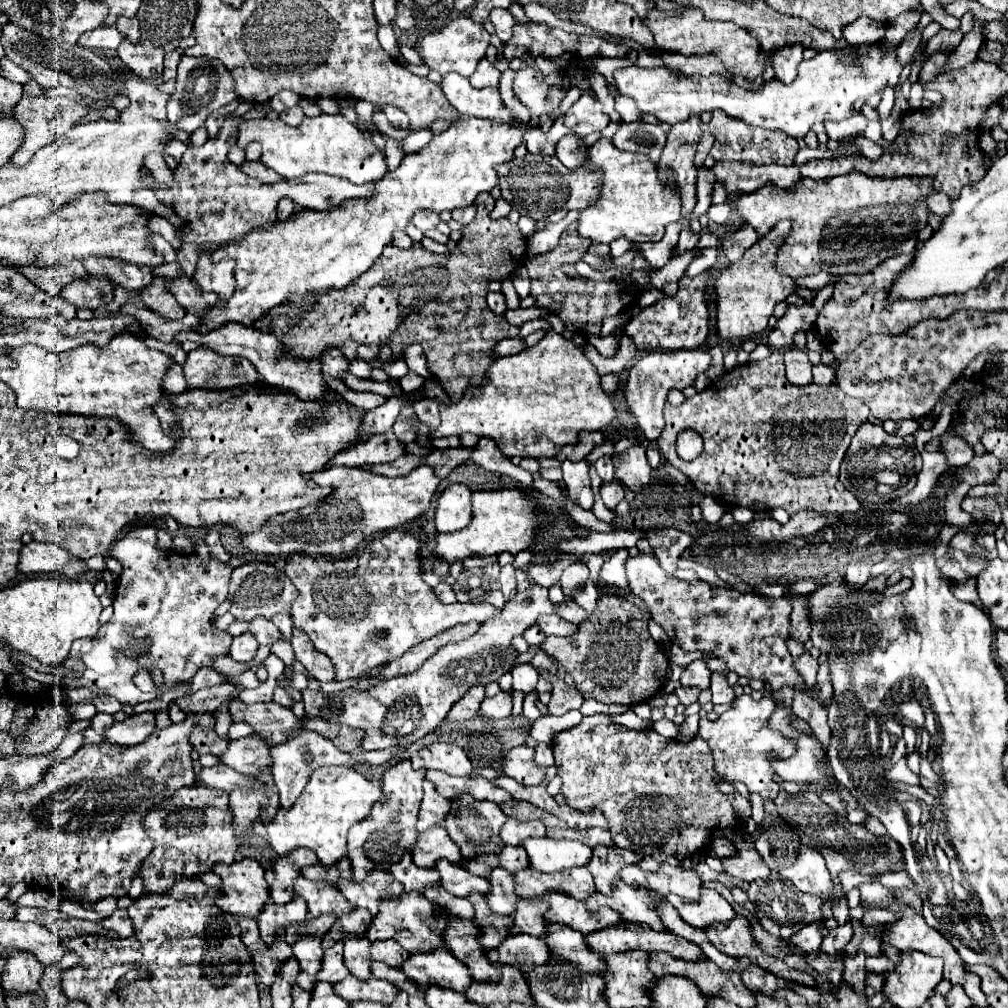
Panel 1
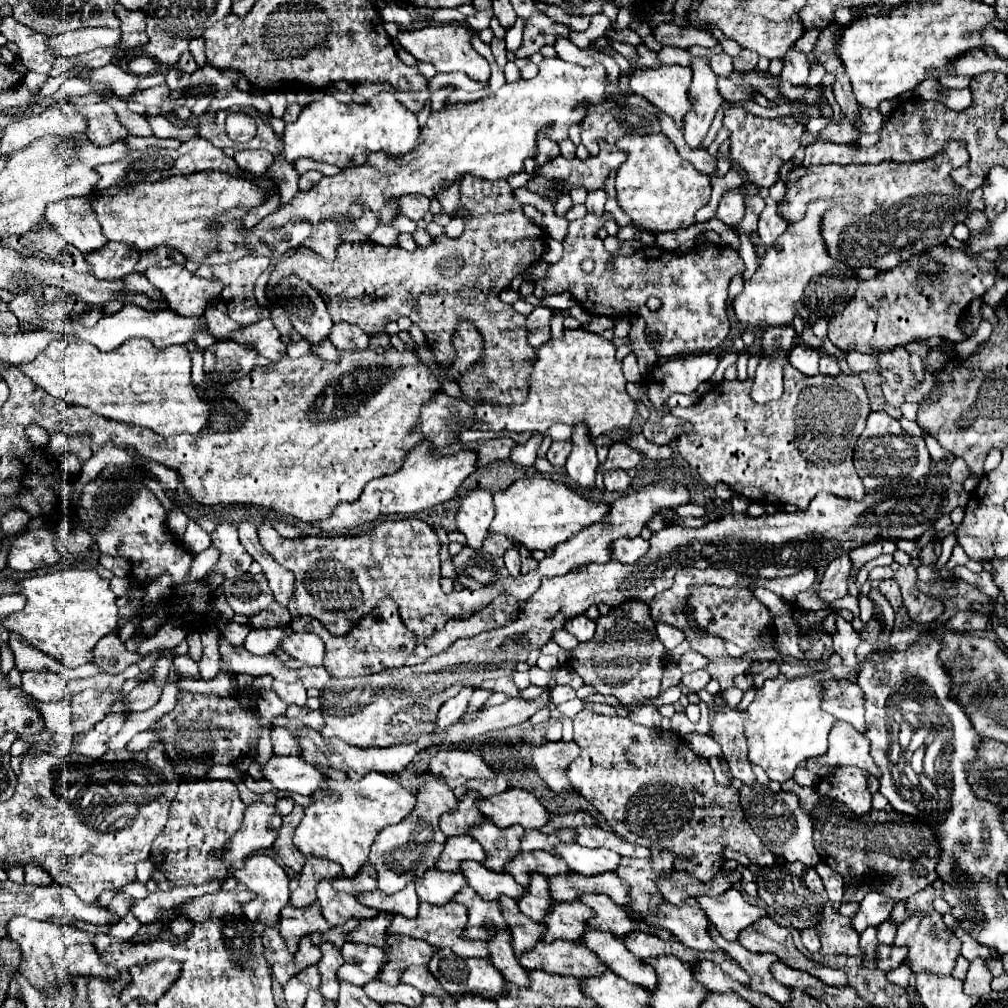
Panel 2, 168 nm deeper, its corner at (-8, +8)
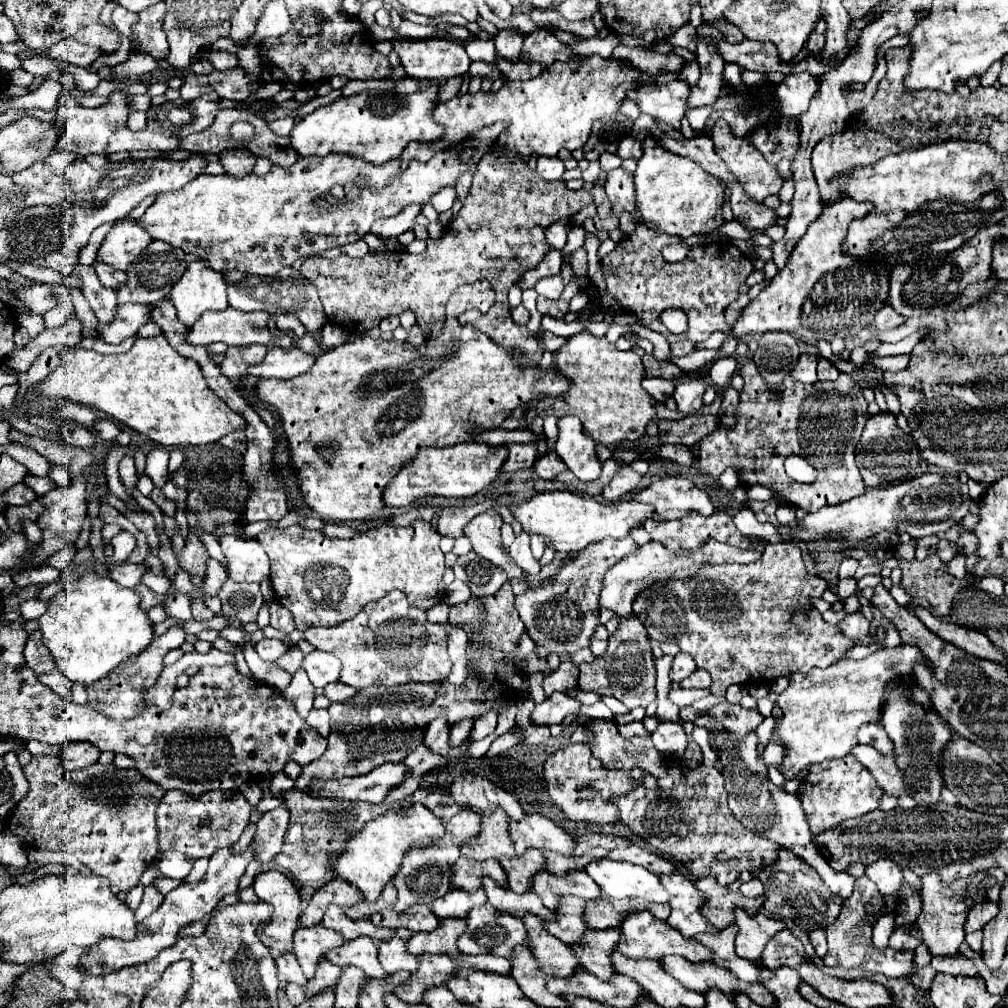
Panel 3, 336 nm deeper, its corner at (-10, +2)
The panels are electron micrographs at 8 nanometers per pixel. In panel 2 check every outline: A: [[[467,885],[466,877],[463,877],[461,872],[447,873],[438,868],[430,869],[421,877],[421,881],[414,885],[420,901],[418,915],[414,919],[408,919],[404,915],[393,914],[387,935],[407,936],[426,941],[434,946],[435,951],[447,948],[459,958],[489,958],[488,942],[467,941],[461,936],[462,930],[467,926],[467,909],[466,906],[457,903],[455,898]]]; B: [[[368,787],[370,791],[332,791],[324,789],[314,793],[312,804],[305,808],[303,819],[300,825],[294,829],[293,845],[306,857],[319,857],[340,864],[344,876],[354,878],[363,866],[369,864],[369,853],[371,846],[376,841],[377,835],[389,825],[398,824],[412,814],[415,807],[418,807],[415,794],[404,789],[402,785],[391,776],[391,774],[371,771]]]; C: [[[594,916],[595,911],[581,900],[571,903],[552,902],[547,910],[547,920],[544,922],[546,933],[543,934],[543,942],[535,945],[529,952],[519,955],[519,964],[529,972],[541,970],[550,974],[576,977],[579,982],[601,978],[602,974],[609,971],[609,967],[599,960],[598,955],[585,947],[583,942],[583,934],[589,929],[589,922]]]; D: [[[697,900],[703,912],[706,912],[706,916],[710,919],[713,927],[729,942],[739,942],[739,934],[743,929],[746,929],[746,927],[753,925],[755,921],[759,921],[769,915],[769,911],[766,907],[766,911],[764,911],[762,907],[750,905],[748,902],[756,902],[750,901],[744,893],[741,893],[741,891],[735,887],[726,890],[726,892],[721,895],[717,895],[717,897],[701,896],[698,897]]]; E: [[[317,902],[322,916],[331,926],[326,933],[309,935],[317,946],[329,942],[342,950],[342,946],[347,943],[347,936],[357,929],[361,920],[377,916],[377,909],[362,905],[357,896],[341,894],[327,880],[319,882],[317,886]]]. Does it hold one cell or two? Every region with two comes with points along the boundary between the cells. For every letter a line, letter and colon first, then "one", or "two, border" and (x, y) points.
A: two, border (455, 900), (439, 905), (420, 902)
B: one
C: two, border (543, 942), (561, 939), (583, 944)
D: one
E: two, border (360, 920), (353, 918), (341, 925), (331, 926)

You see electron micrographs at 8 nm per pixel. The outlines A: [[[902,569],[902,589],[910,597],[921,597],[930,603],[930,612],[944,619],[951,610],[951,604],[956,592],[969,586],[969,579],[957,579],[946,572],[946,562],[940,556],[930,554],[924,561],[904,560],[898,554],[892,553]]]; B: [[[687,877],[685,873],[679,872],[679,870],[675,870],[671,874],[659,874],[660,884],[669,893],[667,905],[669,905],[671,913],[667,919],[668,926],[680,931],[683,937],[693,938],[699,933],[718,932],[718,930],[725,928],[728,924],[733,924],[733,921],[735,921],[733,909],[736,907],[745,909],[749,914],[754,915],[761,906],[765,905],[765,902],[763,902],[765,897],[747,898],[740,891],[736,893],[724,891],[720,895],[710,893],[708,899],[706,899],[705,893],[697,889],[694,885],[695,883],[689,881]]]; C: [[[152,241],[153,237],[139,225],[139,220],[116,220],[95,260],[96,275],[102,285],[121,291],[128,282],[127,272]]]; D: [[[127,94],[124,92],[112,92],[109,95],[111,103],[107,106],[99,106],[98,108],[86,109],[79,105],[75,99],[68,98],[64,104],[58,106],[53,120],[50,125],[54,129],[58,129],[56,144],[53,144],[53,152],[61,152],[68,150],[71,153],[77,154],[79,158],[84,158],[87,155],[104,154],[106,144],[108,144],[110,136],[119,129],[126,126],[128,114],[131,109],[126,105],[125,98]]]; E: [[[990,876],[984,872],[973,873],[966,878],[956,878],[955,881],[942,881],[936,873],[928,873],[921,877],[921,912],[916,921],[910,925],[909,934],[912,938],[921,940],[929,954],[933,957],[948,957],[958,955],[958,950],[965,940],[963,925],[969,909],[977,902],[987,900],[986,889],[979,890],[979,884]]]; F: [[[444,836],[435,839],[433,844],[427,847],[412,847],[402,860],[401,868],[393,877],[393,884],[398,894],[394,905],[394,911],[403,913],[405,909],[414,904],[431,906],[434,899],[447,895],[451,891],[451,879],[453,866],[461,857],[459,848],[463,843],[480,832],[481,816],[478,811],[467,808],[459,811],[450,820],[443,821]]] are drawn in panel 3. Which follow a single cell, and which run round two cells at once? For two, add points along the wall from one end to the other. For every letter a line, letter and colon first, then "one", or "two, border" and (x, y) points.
A: one
B: two, border (705, 898), (700, 908), (700, 913), (718, 929)
C: two, border (96, 262), (104, 262), (113, 268), (126, 272)
D: one
E: one
F: one

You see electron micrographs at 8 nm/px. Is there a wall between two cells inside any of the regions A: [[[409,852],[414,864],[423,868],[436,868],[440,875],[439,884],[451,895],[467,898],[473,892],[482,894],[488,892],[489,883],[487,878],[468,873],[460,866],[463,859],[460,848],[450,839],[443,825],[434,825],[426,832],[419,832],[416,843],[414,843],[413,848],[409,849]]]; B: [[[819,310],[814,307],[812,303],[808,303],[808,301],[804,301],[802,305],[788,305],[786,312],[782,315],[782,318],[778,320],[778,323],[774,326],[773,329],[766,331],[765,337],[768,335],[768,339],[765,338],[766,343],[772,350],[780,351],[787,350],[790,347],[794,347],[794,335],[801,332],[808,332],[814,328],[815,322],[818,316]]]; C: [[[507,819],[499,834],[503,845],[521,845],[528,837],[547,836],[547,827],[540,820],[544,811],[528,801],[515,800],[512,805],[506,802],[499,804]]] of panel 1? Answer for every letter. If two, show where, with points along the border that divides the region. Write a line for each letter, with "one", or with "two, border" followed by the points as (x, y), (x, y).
A: two, border (459, 865), (451, 863), (447, 859), (440, 859), (434, 865), (435, 867)
B: one
C: two, border (507, 816), (513, 816), (523, 821), (539, 820)

